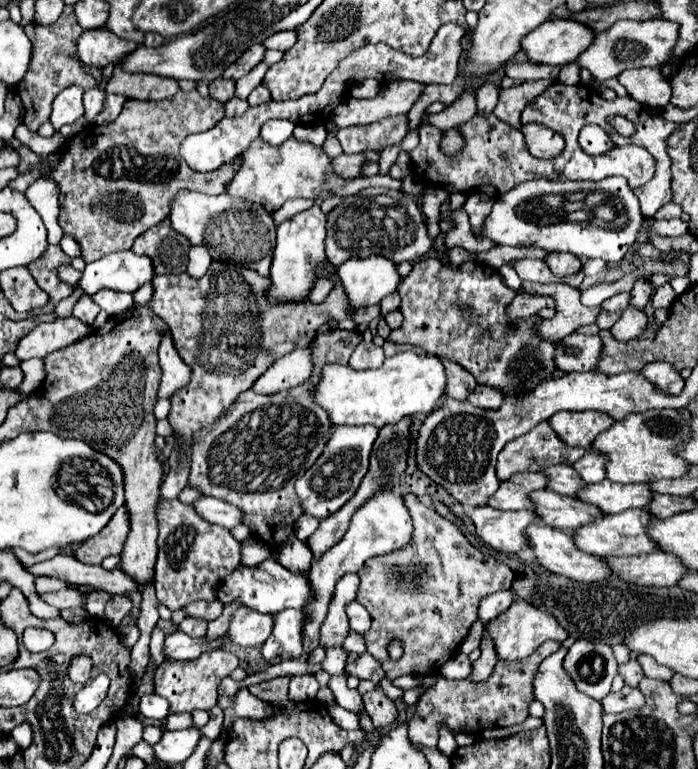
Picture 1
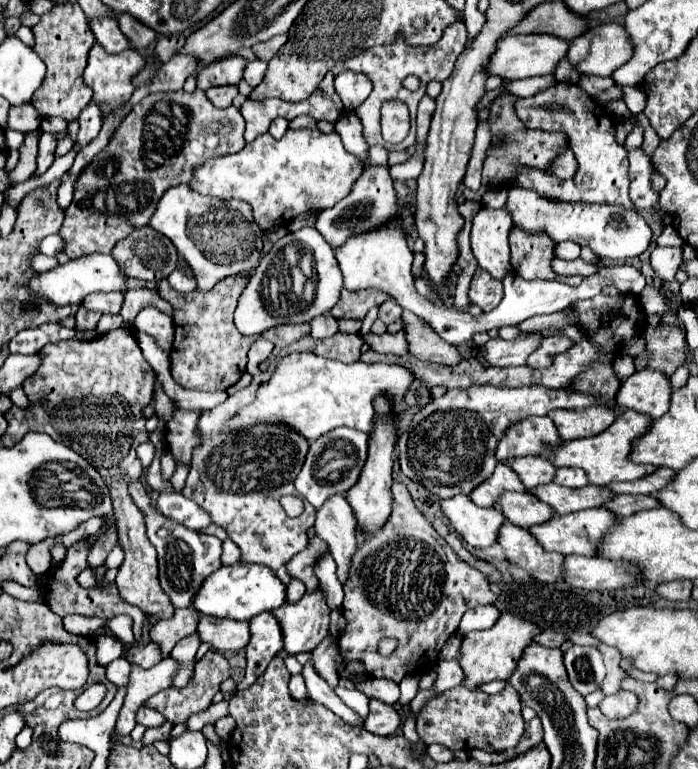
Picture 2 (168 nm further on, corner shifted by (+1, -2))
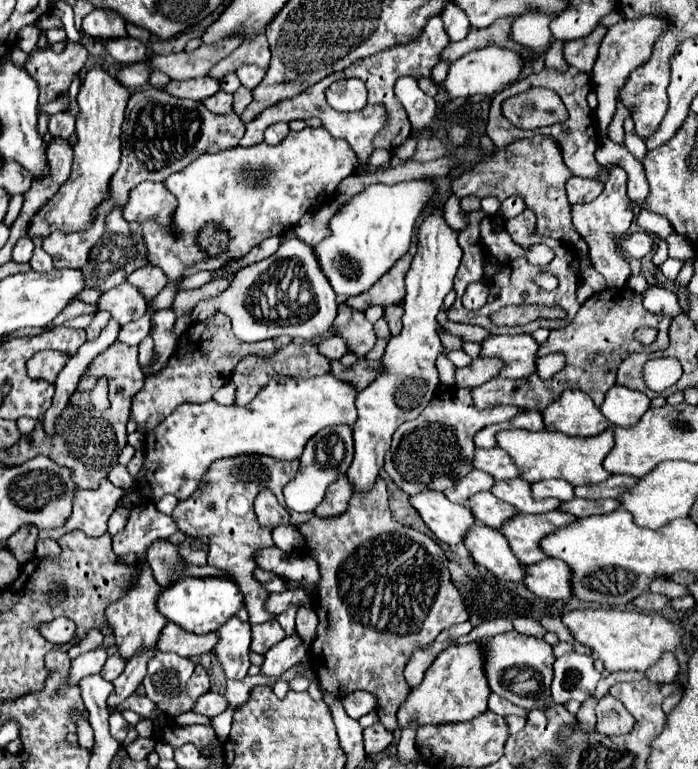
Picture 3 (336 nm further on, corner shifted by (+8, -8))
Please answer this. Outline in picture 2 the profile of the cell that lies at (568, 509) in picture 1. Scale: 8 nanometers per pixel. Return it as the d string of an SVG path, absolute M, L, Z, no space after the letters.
M506 492L500 496L498 510L506 516L508 522L530 528L540 522L548 522L556 512L546 504L540 502L536 496L530 492Z

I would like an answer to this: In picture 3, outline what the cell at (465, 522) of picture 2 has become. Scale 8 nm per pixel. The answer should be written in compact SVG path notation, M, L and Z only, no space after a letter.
M417 492L409 496L409 502L427 524L427 528L437 536L437 540L449 546L461 544L465 530L475 524L471 510L463 504L445 500L443 492Z

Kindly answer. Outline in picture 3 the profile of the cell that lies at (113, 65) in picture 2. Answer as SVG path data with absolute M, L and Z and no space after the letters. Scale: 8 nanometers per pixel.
M101 66L87 72L77 104L77 142L73 146L73 166L71 174L61 184L61 188L55 192L55 196L35 212L35 218L29 220L29 232L27 236L31 240L35 238L47 238L51 232L85 232L85 228L93 226L97 208L105 202L105 196L109 192L109 180L119 168L119 156L121 156L121 124L125 118L125 106L129 102L131 92L121 86L113 76L109 76Z

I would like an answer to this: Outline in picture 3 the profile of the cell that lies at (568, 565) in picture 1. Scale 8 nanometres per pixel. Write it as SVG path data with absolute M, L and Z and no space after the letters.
M473 524L465 532L463 544L469 550L473 562L487 568L497 578L521 582L521 578L525 576L521 562L513 556L507 540L499 530L485 524Z

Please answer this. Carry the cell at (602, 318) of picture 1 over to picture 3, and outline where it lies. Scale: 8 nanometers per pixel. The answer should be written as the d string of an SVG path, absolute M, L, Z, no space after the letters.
M447 318L443 320L445 328L449 328L449 332L453 332L455 336L461 336L461 340L465 342L481 342L487 336L491 336L485 328L479 326L471 326L471 324L457 324L457 322L449 322Z

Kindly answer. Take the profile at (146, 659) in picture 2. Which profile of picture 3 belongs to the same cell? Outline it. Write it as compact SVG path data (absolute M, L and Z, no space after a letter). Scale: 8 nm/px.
M113 654L113 656L107 658L107 662L105 662L103 670L101 670L101 676L103 676L105 680L113 682L113 680L123 672L123 668L125 668L125 660L123 660L119 654Z

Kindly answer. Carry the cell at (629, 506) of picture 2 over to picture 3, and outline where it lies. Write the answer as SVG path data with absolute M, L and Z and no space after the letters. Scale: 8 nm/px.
M573 498L569 502L561 502L563 512L569 512L577 518L587 518L587 516L595 516L595 514L607 514L613 512L615 508L619 508L617 500L585 500L585 498Z

